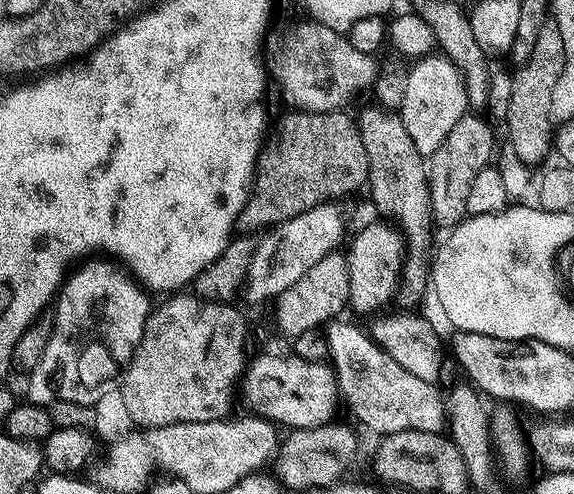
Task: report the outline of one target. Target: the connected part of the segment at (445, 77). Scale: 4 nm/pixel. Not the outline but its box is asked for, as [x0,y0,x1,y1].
[399,54,470,158]

